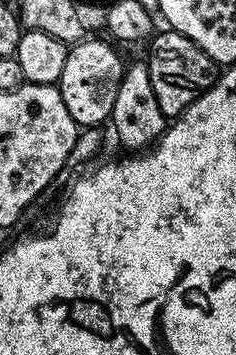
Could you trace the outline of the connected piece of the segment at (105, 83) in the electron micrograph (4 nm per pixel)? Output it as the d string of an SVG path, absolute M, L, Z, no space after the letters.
M85 39L73 44L58 82L62 103L66 103L66 111L70 111L80 127L100 127L103 121L105 124L111 118L114 99L118 96L118 83L126 68L125 62L120 62L119 55L111 49L113 46L104 41Z

